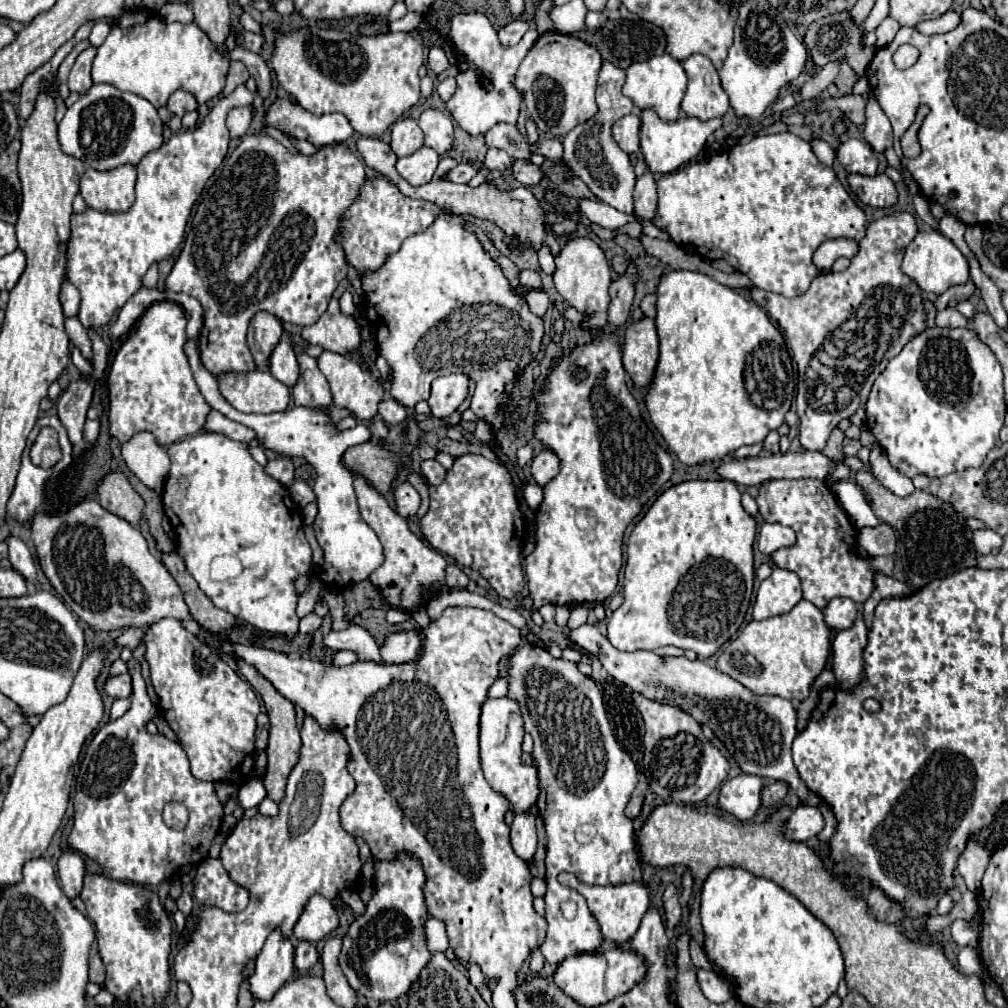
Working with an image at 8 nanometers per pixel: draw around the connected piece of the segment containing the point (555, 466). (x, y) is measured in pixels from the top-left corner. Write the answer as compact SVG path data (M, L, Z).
M549 450L539 452L531 462L531 474L539 486L545 486L549 480L553 480L557 472L559 472L559 460Z

